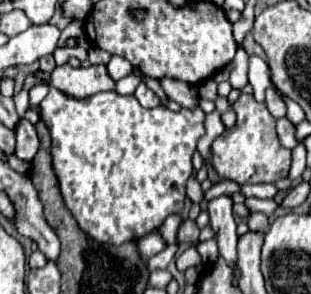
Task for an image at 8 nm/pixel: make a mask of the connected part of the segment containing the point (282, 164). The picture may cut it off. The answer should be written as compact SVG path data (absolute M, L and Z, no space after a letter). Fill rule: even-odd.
M241 93L233 105L237 123L225 135L217 137L211 145L211 165L221 179L231 179L241 185L245 183L275 183L289 175L291 151L281 147L275 133L275 117L269 113L265 103L257 103L253 95Z

